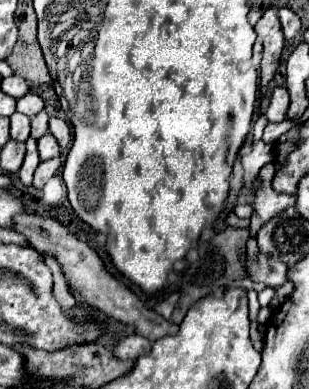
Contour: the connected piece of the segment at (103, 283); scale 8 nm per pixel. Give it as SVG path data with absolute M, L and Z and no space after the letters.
M21 213L21 215L13 217L11 229L25 235L27 243L33 245L41 255L53 255L53 259L59 263L59 267L61 267L61 271L67 279L67 287L69 287L69 291L71 291L71 295L75 297L77 303L87 303L97 313L103 313L109 319L121 321L123 325L133 325L135 333L143 335L151 343L165 337L165 335L177 333L177 325L165 321L161 315L147 309L141 301L135 301L135 295L129 291L129 287L125 283L121 283L119 279L115 279L105 269L99 255L87 243L75 239L59 221L55 221L51 217L39 217L39 215L33 215L33 213Z

